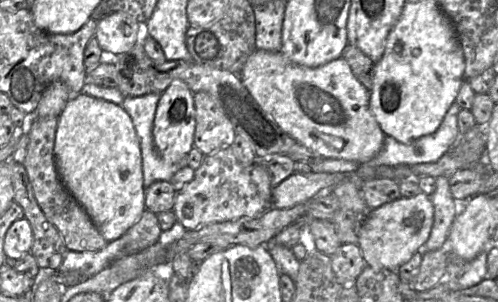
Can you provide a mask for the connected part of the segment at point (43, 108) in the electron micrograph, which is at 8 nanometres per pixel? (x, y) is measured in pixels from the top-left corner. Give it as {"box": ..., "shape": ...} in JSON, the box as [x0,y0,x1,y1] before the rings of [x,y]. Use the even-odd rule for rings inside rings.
{"box":[22,80,68,134],"shape":[[[59,80],[52,82],[43,92],[36,110],[25,115],[22,125],[24,134],[29,133],[37,119],[59,117],[68,101],[67,86]]]}

